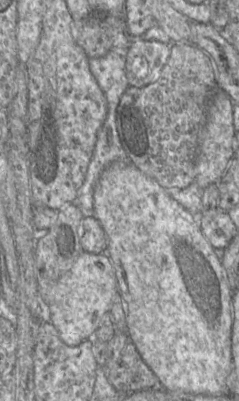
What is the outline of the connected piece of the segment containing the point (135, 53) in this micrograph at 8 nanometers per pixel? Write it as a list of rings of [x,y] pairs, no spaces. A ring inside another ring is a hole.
[[[143,38],[132,39],[126,59],[129,86],[140,88],[155,82],[169,58],[171,45]]]

